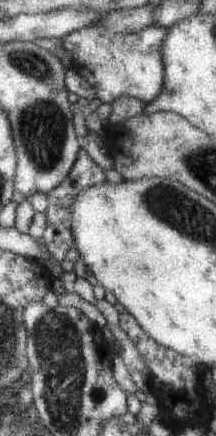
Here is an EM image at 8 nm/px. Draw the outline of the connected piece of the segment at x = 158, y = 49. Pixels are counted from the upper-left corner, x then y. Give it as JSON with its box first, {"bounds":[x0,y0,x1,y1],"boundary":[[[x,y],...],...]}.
{"bounds":[63,24,169,104],"boundary":[[[158,24],[134,34],[121,34],[106,28],[91,26],[74,31],[63,39],[67,51],[73,53],[80,75],[96,90],[97,98],[105,104],[112,104],[123,95],[130,95],[153,103],[165,91],[166,59],[164,45],[169,28]]]}

